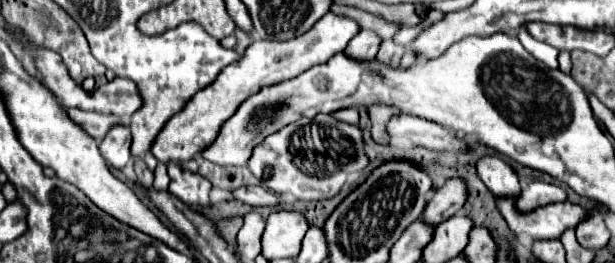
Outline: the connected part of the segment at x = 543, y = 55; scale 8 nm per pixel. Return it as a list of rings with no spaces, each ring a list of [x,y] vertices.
[[[523,24],[523,26],[519,28],[519,34],[517,34],[517,36],[519,36],[523,48],[525,48],[529,54],[533,54],[539,62],[543,62],[543,64],[549,66],[549,68],[559,68],[559,64],[557,64],[557,54],[559,54],[559,50],[543,44],[543,42],[537,42],[537,40],[527,32],[527,24]]]

